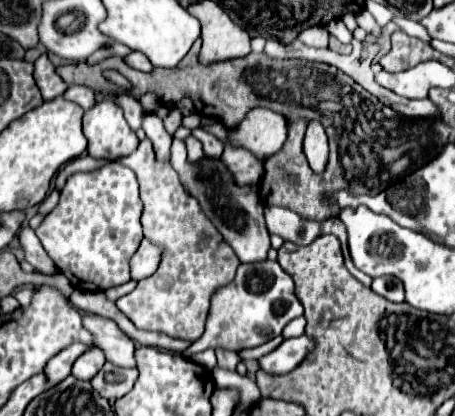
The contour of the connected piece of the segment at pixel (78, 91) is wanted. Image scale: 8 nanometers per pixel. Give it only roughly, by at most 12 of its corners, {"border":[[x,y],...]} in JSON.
{"border":[[70,86],[64,98],[84,110],[96,104],[94,92],[86,86]]}

